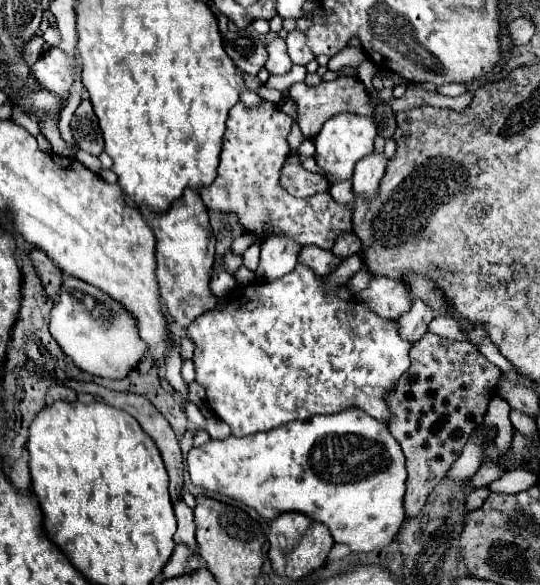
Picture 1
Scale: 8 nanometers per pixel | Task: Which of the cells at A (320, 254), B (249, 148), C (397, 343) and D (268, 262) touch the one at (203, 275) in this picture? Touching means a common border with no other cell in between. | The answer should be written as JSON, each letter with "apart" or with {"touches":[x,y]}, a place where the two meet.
{"A":"apart","B":{"touches":[203,201]},"C":{"touches":[198,316]},"D":"apart"}

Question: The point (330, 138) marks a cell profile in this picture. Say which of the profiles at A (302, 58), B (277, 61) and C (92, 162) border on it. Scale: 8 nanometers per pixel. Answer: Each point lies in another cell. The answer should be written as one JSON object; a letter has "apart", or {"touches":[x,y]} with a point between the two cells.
{"A":"apart","B":"apart","C":"apart"}

